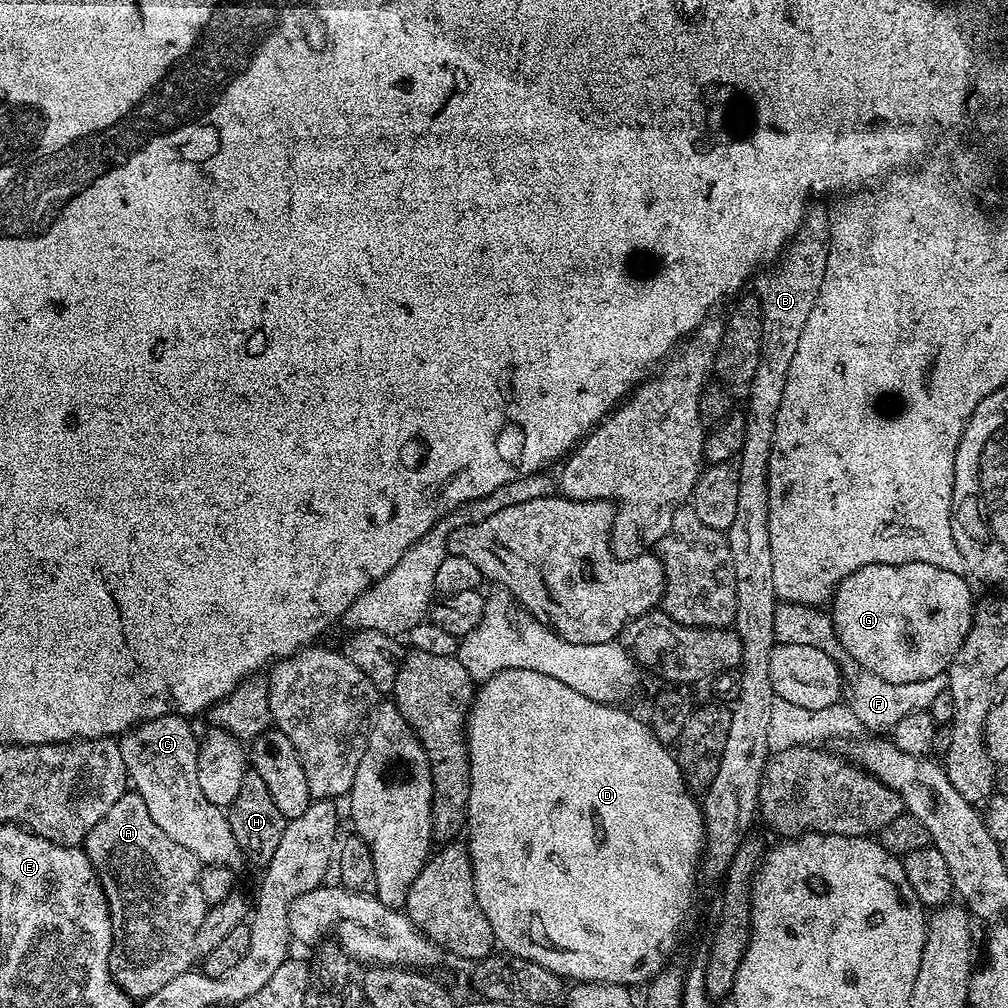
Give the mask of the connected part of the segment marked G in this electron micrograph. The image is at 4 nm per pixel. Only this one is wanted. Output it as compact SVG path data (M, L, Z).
M926 562L871 564L870 566L862 566L862 570L854 570L854 574L850 574L837 586L836 595L833 596L830 601L830 615L833 625L836 628L837 636L842 642L842 646L849 652L850 658L854 658L854 662L860 664L860 667L885 679L886 682L919 682L924 678L943 677L948 671L948 666L951 664L954 654L958 654L958 650L962 646L962 642L966 638L966 634L972 625L974 599L972 600L972 588L963 580L964 578L959 572L942 570L938 566L930 566Z

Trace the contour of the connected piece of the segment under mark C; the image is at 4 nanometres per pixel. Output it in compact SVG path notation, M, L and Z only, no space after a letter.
M159 716L153 720L141 720L135 728L129 728L127 732L119 737L118 743L122 750L122 762L128 771L128 778L131 787L142 798L142 802L146 802L146 810L150 810L150 818L154 818L154 822L158 822L158 826L170 838L174 838L174 842L178 842L178 846L186 846L186 850L190 850L190 854L194 854L194 858L200 860L201 865L206 864L224 864L226 867L233 870L239 870L243 864L246 864L246 857L240 851L238 842L234 838L234 830L230 830L230 822L226 815L225 809L214 806L214 802L206 802L206 794L202 794L202 786L198 786L198 750L200 749L198 743L198 736L192 733L192 728L187 719L182 716Z

